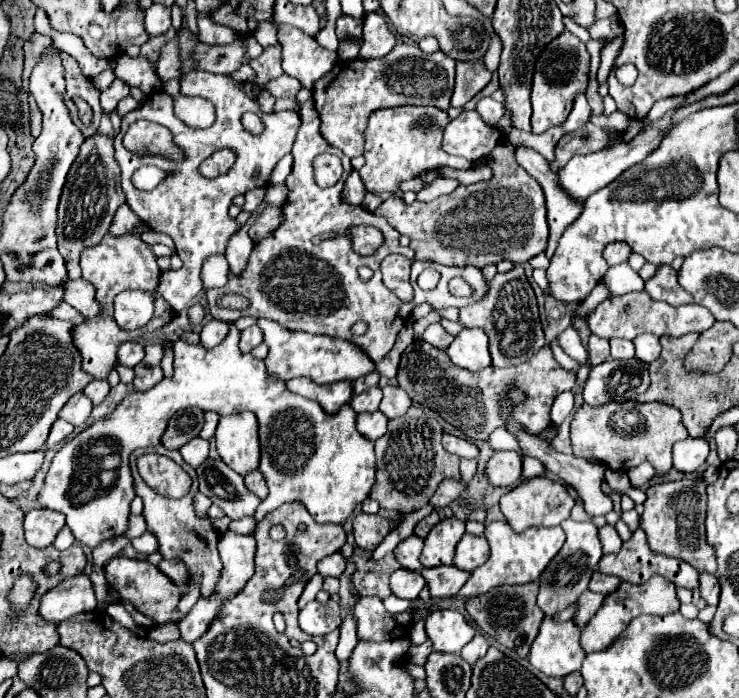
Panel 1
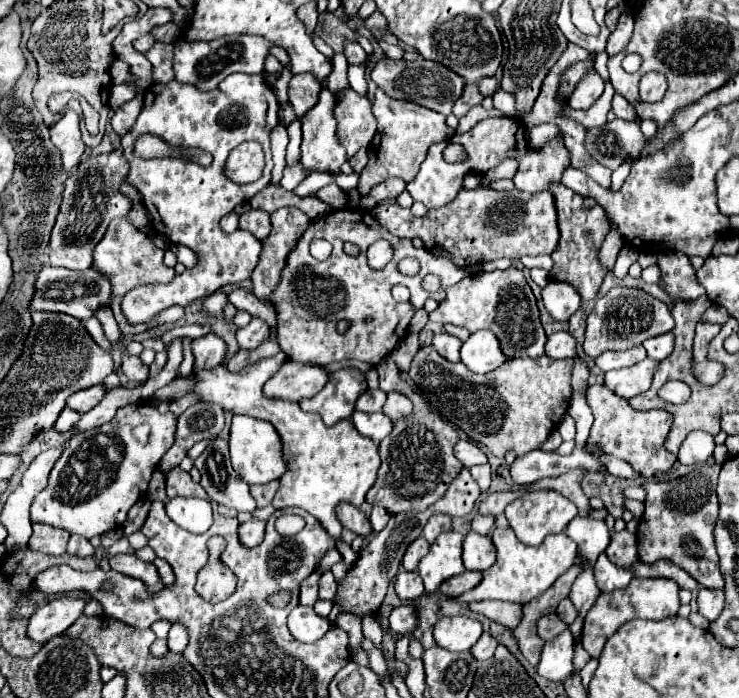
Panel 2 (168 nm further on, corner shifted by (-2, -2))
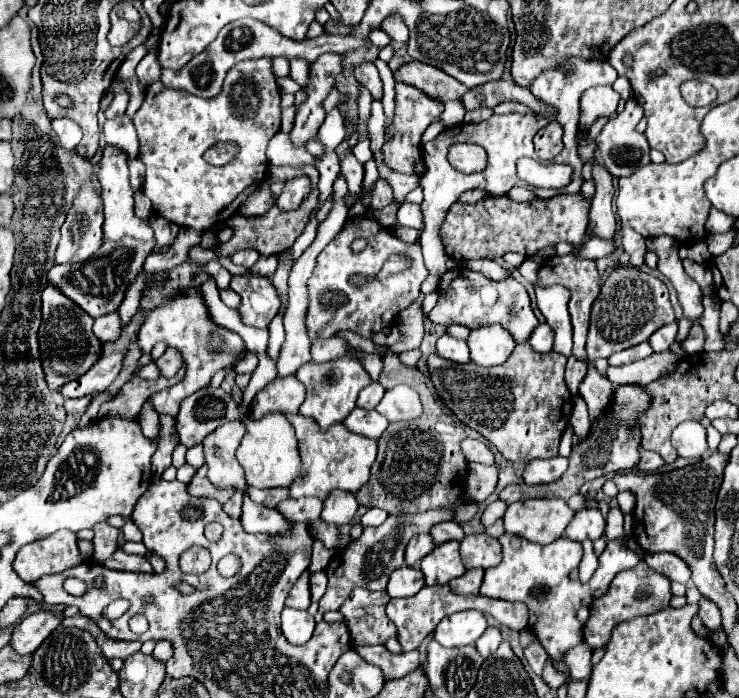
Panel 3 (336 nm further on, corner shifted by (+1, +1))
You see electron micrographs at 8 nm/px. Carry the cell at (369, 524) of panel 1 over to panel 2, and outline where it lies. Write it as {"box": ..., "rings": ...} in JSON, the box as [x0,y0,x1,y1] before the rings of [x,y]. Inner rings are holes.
{"box":[338,505,372,537],"rings":[[[342,505],[342,507],[338,507],[338,517],[342,519],[344,527],[354,531],[358,537],[370,537],[372,535],[370,519],[360,509],[350,507],[350,505]]]}

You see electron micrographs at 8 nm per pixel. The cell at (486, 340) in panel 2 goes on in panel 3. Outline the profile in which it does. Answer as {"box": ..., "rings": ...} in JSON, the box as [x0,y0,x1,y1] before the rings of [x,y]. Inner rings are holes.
{"box":[467,324,515,366],"rings":[[[501,324],[471,330],[467,344],[471,350],[471,360],[479,366],[499,366],[515,348],[513,336]]]}

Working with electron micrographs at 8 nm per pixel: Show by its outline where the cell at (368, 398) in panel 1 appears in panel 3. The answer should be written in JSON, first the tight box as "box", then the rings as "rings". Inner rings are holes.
{"box":[357,382,385,410],"rings":[[[373,382],[373,384],[369,384],[367,388],[363,388],[363,390],[359,392],[357,406],[359,406],[359,408],[365,408],[365,410],[373,410],[373,408],[381,402],[383,394],[385,394],[383,386],[381,386],[379,382]]]}

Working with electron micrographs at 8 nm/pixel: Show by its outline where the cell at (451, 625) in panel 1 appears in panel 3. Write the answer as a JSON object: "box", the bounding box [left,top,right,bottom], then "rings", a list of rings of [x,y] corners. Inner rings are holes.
{"box":[433,610,487,648],"rings":[[[463,610],[463,612],[455,612],[447,618],[443,618],[435,632],[433,638],[447,648],[453,646],[467,646],[473,644],[487,628],[487,620],[483,616],[483,612],[479,610]]]}

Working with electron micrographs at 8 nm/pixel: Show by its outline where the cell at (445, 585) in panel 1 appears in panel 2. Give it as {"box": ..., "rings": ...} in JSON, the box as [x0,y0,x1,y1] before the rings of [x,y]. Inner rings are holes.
{"box":[438,571,482,597],"rings":[[[464,571],[464,573],[460,573],[460,575],[454,575],[452,579],[446,579],[446,581],[440,585],[438,591],[440,591],[442,595],[456,597],[456,595],[460,595],[460,593],[476,587],[476,585],[480,583],[480,579],[482,579],[482,573],[478,573],[478,571]]]}

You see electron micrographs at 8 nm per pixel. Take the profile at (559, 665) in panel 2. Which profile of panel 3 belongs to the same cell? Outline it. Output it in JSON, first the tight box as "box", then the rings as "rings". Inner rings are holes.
{"box":[567,642,593,680],"rings":[[[581,642],[571,652],[567,652],[567,664],[571,664],[571,676],[575,680],[587,680],[591,676],[591,668],[593,668],[591,654],[593,650],[585,642]]]}

